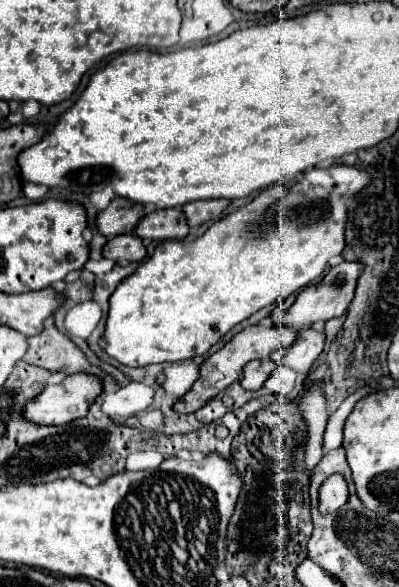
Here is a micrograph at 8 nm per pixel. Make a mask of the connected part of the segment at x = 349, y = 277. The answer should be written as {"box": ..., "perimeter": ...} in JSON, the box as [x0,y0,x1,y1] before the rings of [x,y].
{"box":[273,262,363,330],"perimeter":[[[341,262],[339,266],[333,266],[329,268],[327,276],[323,276],[323,280],[319,284],[313,284],[313,286],[307,286],[295,300],[295,304],[287,310],[275,310],[273,312],[273,320],[275,324],[279,326],[287,326],[287,328],[297,328],[297,330],[303,330],[315,322],[327,322],[331,318],[337,318],[337,316],[343,316],[353,300],[353,294],[355,294],[355,288],[357,288],[357,280],[363,272],[363,264],[361,262]]]}

